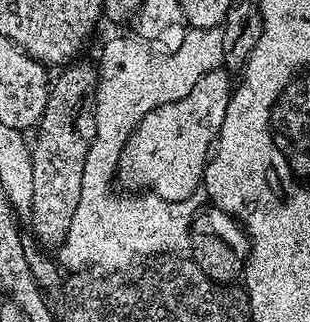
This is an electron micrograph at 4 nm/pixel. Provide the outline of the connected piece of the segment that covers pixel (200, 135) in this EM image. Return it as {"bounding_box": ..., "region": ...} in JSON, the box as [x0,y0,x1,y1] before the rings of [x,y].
{"bounding_box":[128,67,232,201],"region":[[[222,67],[208,71],[184,99],[154,109],[131,134],[128,153],[132,155],[137,175],[146,184],[143,186],[152,187],[165,201],[193,198],[194,188],[203,184],[208,154],[217,142],[228,111],[232,92],[229,76],[231,74]]]}

